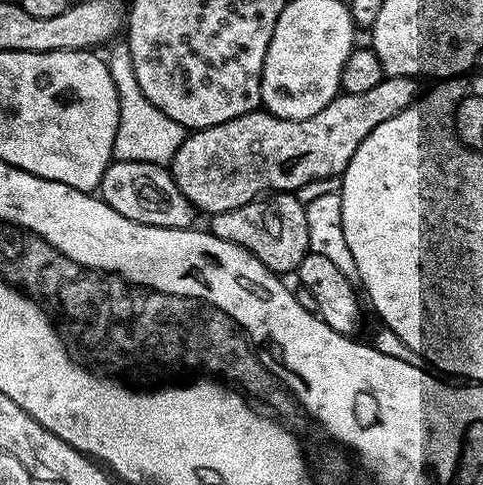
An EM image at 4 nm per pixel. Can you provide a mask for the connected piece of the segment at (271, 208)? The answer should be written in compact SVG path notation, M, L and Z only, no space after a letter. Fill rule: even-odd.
M272 191L260 195L255 200L241 207L233 207L233 211L221 211L210 218L209 231L217 239L225 239L229 243L237 243L237 247L245 247L265 267L280 275L294 274L298 270L301 259L309 251L309 225L305 223L307 207L295 198L291 191Z

